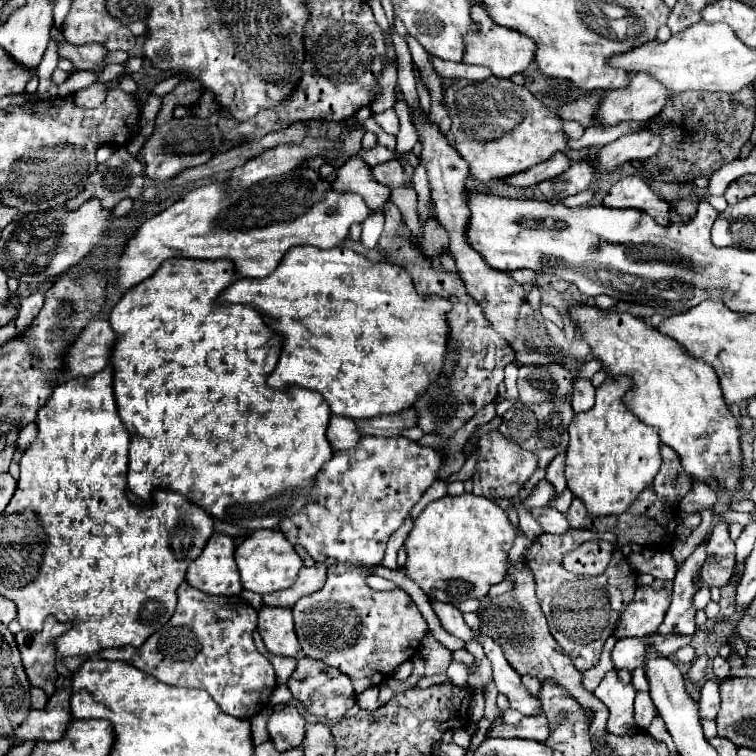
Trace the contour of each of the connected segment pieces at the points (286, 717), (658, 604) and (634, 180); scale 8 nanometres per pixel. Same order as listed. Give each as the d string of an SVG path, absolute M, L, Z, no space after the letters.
M286 705L284 709L270 713L266 721L266 729L276 751L288 751L298 747L304 739L304 725L306 721L294 705Z
M654 579L646 587L636 587L634 601L620 613L614 629L616 639L644 637L658 631L672 599L672 581Z
M624 177L618 183L614 183L602 205L606 207L636 207L646 211L656 223L670 223L670 205L668 201L662 201L658 195L652 193L652 189L646 185L640 177Z

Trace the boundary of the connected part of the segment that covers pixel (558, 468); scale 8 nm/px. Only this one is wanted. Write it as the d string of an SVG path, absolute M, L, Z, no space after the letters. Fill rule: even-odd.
M556 455L556 457L552 459L552 463L548 465L548 469L546 469L546 479L554 485L556 495L558 495L560 491L566 489L566 479L564 479L564 459L566 459L566 455Z

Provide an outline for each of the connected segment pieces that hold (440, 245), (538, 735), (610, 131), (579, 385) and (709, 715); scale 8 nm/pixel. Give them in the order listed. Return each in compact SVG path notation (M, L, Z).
M436 219L422 225L422 235L424 239L418 239L418 247L424 255L430 255L430 259L434 259L440 251L448 251L448 235L444 235L444 229L436 223Z
M536 715L536 717L522 717L518 725L504 725L498 719L496 727L488 731L488 737L524 737L534 741L546 741L550 731L552 729L546 715Z
M624 121L620 125L608 127L608 129L598 129L598 127L588 127L580 139L568 139L568 149L586 149L586 147L604 147L610 141L616 141L620 135L640 131L640 123L636 121Z
M576 379L574 381L574 391L572 391L574 413L582 413L582 411L592 409L594 395L596 395L596 389L592 387L592 383L588 379L586 381L584 379Z
M708 679L702 689L700 689L700 699L698 699L698 711L702 719L714 719L718 709L720 709L720 695L718 695L718 679Z

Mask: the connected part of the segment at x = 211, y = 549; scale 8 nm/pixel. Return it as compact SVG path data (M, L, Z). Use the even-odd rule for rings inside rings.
M214 535L202 555L194 559L186 571L186 581L214 597L240 595L240 581L234 563L234 543L228 535Z

